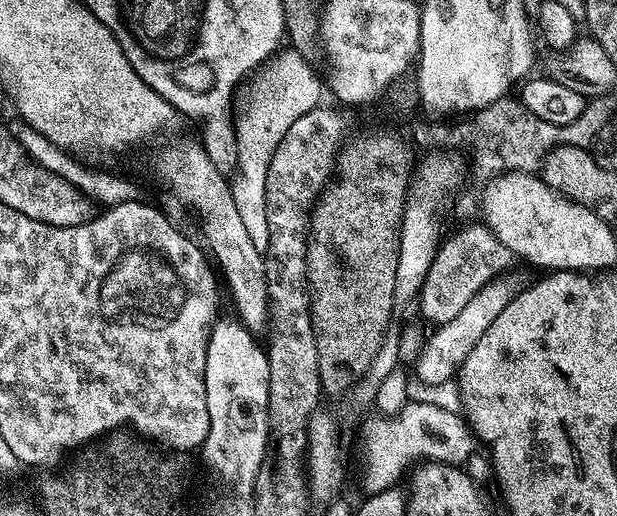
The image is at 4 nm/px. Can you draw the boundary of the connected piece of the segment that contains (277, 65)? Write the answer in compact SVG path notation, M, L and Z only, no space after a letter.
M294 47L283 48L281 52L270 58L265 66L266 77L274 81L270 90L262 97L262 102L254 109L254 121L238 121L236 136L239 140L238 178L233 179L230 193L234 196L236 211L240 211L240 223L248 230L248 236L256 251L265 254L268 247L268 203L266 202L266 176L272 155L284 139L288 127L300 119L308 111L319 108L322 97L322 85L314 74L303 54Z

